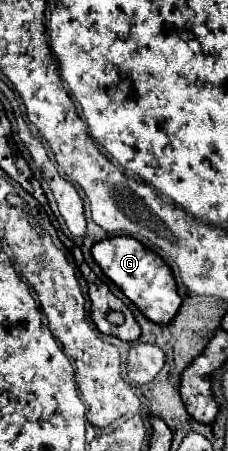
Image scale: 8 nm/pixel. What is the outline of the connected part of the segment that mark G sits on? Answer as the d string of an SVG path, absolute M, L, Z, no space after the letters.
M114 236L114 238L100 240L92 246L92 256L96 264L104 270L104 274L124 292L128 300L132 300L138 306L138 310L146 318L150 318L152 322L168 324L176 316L182 300L176 292L176 282L170 266L158 254L142 246L136 238Z

